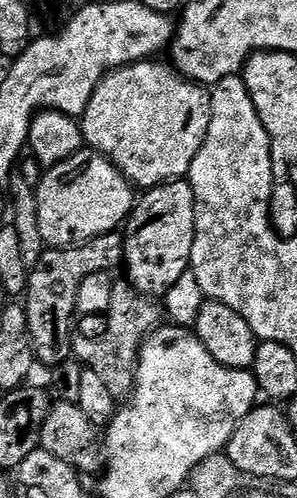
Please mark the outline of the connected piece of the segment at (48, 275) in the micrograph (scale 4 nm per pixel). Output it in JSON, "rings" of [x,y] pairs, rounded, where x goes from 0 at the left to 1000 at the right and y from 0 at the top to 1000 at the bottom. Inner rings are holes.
{"rings":[[[394,464],[347,468],[219,500],[152,498],[141,520],[128,520],[128,528],[94,550],[94,572],[81,578],[74,598],[88,649],[101,657],[108,713],[131,731],[138,725],[158,737],[185,737],[242,717],[263,576],[276,576],[276,560],[290,560],[290,552],[377,548],[414,534],[418,478],[421,470]]]}

